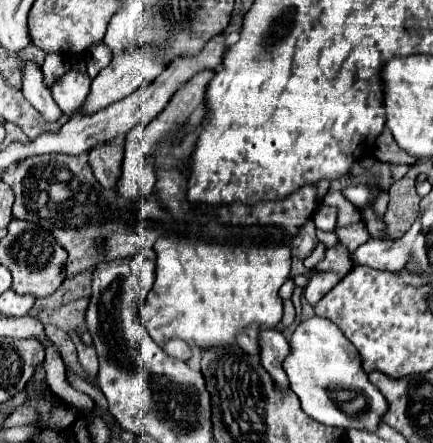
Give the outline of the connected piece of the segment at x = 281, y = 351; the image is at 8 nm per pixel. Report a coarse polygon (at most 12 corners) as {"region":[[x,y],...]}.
{"region":[[278,329],[260,331],[260,361],[288,389],[288,341]]}

